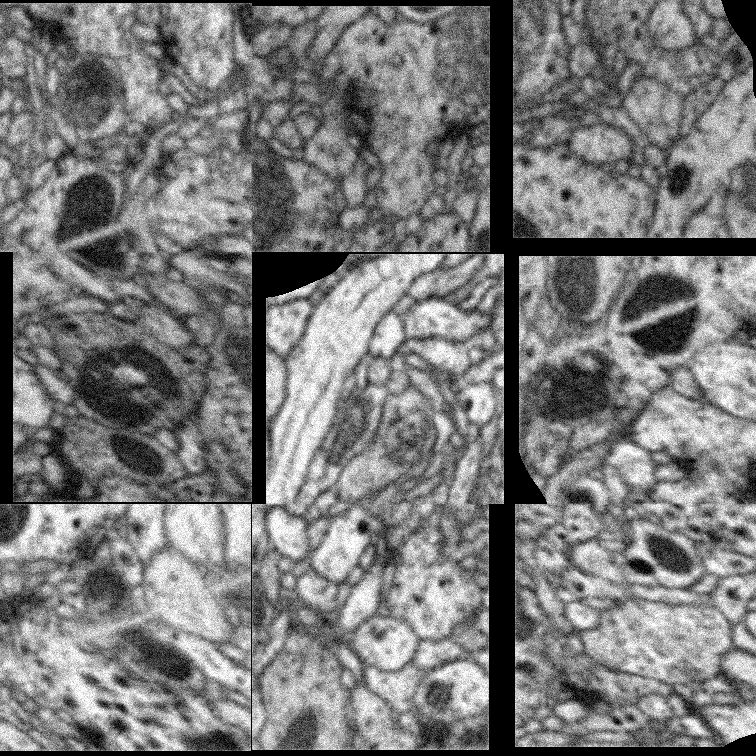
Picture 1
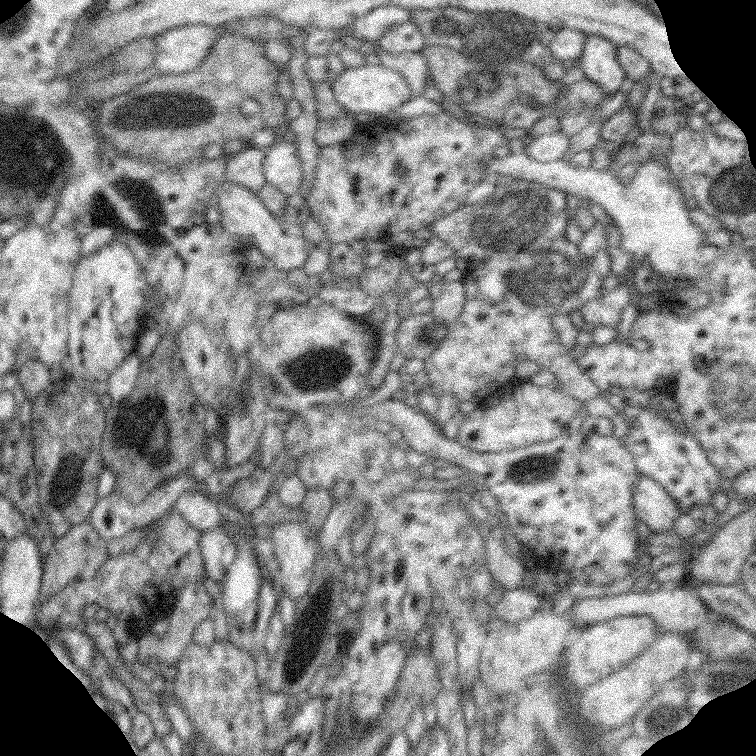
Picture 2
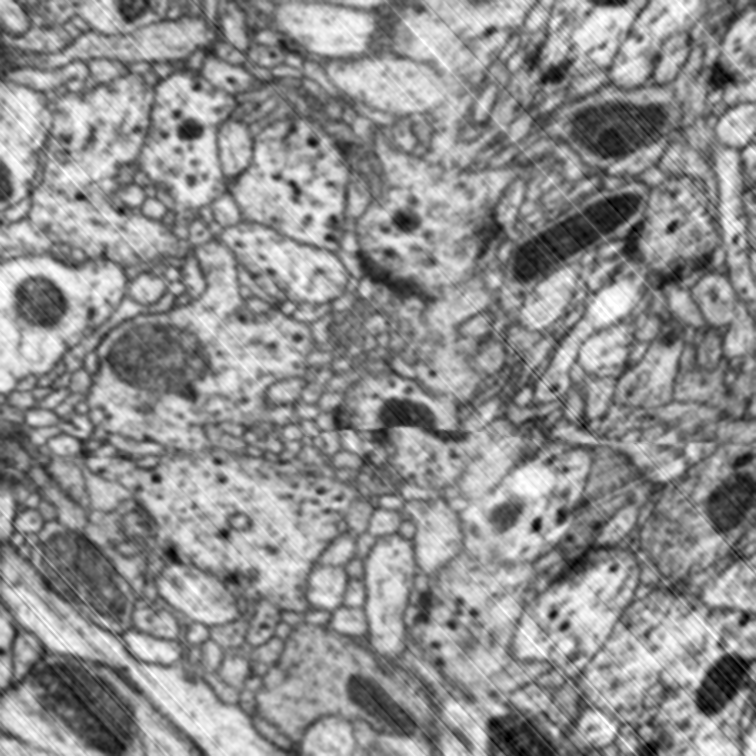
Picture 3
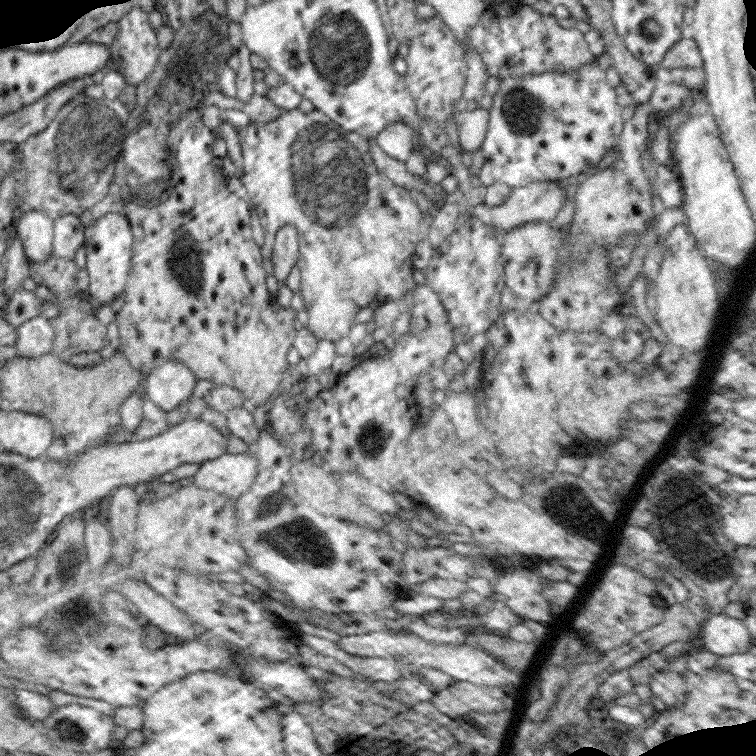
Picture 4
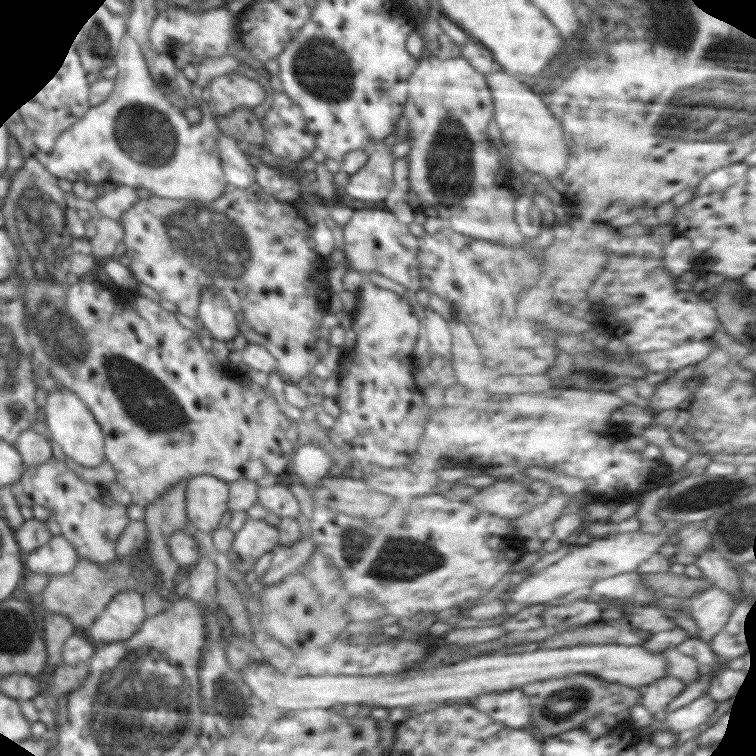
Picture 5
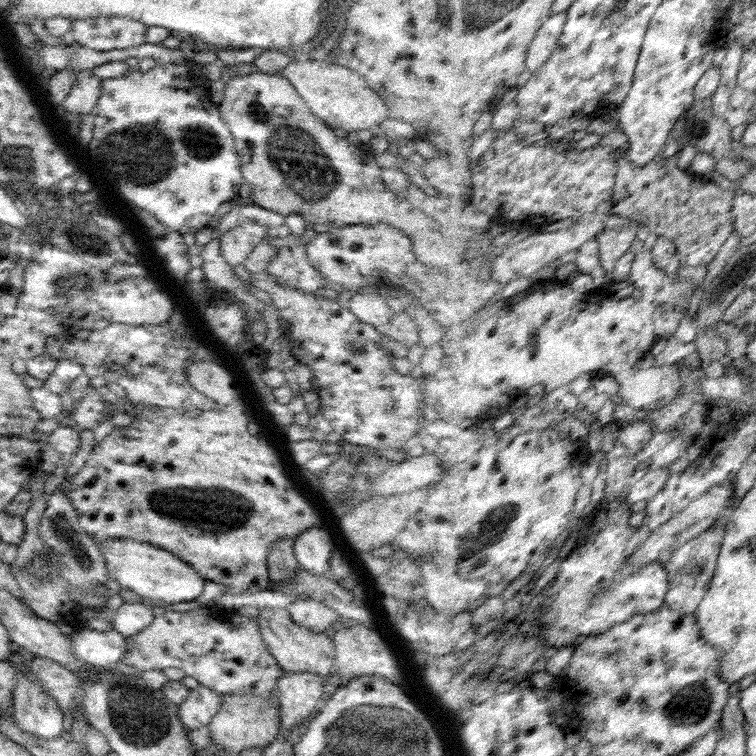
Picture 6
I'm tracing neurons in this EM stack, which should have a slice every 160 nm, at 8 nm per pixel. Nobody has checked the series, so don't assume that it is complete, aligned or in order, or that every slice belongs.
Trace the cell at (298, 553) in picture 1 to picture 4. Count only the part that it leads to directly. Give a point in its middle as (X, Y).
(34, 229)

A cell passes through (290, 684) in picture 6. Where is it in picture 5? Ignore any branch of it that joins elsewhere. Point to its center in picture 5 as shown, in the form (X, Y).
(123, 618)

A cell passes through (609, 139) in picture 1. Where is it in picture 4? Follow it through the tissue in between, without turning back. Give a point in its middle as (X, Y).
(534, 202)

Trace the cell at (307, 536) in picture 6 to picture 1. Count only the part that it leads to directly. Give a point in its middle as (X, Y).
(388, 644)

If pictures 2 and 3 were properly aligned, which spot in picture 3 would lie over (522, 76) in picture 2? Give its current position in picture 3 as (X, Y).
(86, 521)

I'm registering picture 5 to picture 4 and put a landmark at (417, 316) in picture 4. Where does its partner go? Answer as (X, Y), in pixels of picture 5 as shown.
(365, 306)

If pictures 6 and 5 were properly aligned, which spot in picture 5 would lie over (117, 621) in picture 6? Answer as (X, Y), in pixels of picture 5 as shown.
(15, 440)

